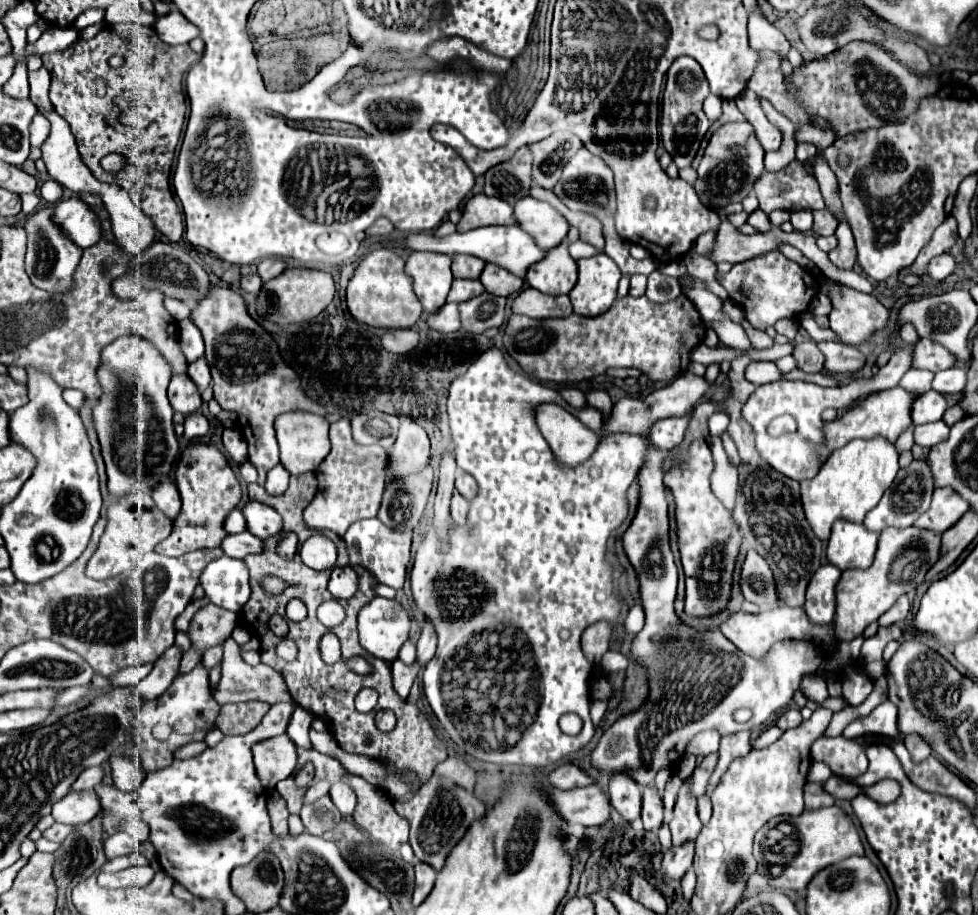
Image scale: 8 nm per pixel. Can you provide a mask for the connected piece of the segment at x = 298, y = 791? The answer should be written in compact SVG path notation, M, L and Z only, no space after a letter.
M279 783L277 789L287 801L287 807L291 813L299 813L303 805L303 787L297 787L295 783Z

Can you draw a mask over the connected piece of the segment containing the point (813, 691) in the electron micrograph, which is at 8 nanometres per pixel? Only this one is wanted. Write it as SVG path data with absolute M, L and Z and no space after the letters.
M807 675L807 677L803 677L799 689L805 693L807 699L815 701L817 705L821 705L821 703L829 697L829 693L827 693L827 683L825 683L825 679L821 679L819 675Z

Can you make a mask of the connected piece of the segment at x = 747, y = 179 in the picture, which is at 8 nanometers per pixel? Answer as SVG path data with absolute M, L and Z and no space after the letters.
M733 123L723 125L717 129L703 153L703 159L697 167L697 181L695 181L695 193L703 205L709 205L711 209L723 209L729 203L743 201L751 189L753 183L759 179L763 169L763 147L755 139L751 123Z

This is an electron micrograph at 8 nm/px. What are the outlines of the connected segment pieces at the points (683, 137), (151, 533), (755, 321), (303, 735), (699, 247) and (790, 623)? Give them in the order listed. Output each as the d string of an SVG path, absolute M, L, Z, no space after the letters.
M679 57L667 71L667 83L663 91L663 105L661 105L661 119L659 119L659 135L673 157L675 165L687 167L691 165L693 157L697 155L699 143L705 137L711 121L703 113L703 101L709 95L709 85L701 65L693 57Z
M139 489L117 499L107 507L107 527L105 527L105 533L101 535L97 551L87 561L85 573L93 579L111 579L133 569L133 565L137 565L137 561L145 553L153 551L153 547L159 541L169 537L171 527L173 527L173 521L161 509L157 509L147 489Z
M769 251L733 265L729 273L719 277L719 283L727 289L729 297L743 309L747 321L755 329L765 329L769 325L775 325L775 321L783 317L797 317L799 313L805 313L819 291L817 279L799 263L787 259L779 251Z
M297 707L291 721L289 721L289 727L287 727L287 735L295 741L297 747L303 747L303 749L313 749L309 738L309 728L314 719L314 715Z
M707 231L703 235L699 235L695 241L693 241L693 249L699 253L699 255L705 255L709 253L711 245L713 245L713 237L715 237L715 231Z
M777 607L777 609L769 609L769 611L761 611L761 613L743 613L737 611L733 613L725 623L719 625L719 631L743 653L749 653L751 657L763 657L771 643L779 641L779 639L805 639L805 641L815 641L817 645L821 645L827 651L835 651L835 637L833 637L833 625L813 625L809 623L809 619L805 617L805 611L801 607L797 609L787 609L787 607Z

